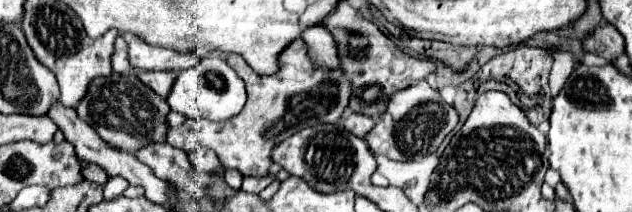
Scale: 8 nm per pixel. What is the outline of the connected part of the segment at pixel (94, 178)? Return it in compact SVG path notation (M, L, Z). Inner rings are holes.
M81 162L81 170L83 170L83 178L89 182L95 182L99 186L103 186L107 182L107 174L103 170L99 170L97 166L91 166L87 162Z

